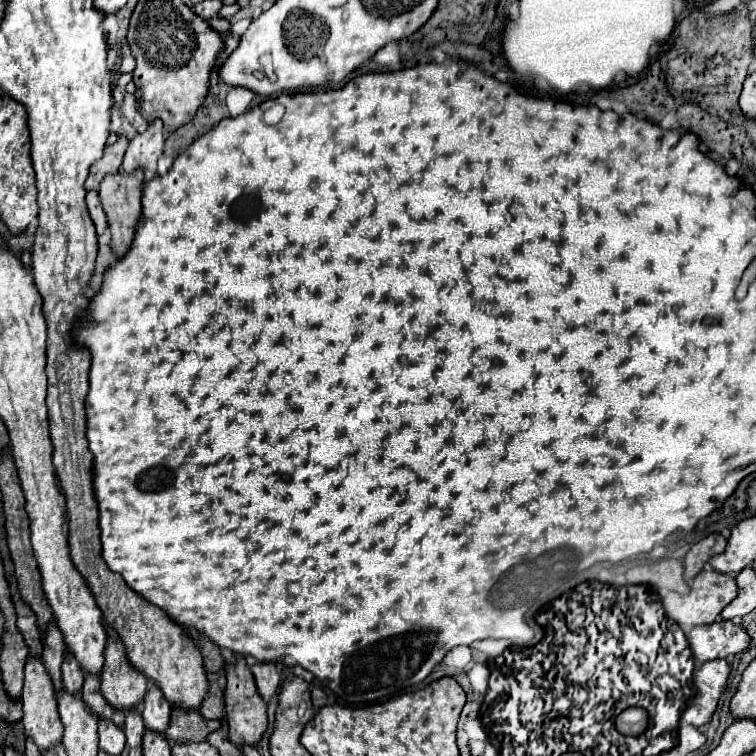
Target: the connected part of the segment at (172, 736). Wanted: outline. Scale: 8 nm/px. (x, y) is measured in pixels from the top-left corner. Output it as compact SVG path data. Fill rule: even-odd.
M173 706L171 726L167 726L167 740L171 742L201 742L209 736L209 732L217 730L221 724L219 720L205 720L197 710L185 710L179 706Z

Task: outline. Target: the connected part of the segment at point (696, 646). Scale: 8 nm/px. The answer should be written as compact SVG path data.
M717 620L707 626L695 626L689 636L689 646L693 656L703 664L717 658L727 658L729 654L739 654L749 648L749 634L737 622Z

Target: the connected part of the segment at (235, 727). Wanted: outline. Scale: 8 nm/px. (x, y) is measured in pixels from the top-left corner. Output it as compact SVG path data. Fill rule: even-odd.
M235 654L235 664L225 664L225 676L227 676L225 718L229 724L229 740L239 748L243 744L257 744L267 728L267 704L263 702L263 698L257 692L255 680L251 676L251 670L249 670L245 658Z

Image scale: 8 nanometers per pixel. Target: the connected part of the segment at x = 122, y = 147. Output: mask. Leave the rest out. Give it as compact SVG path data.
M119 136L113 146L107 146L107 148L105 148L103 158L91 168L91 174L89 174L87 182L85 182L85 188L87 188L87 190L95 190L95 192L97 192L101 180L103 180L107 174L117 174L117 172L119 172L121 162L123 162L123 154L125 154L125 150L127 150L127 144L129 144L129 140L127 140L125 136Z

